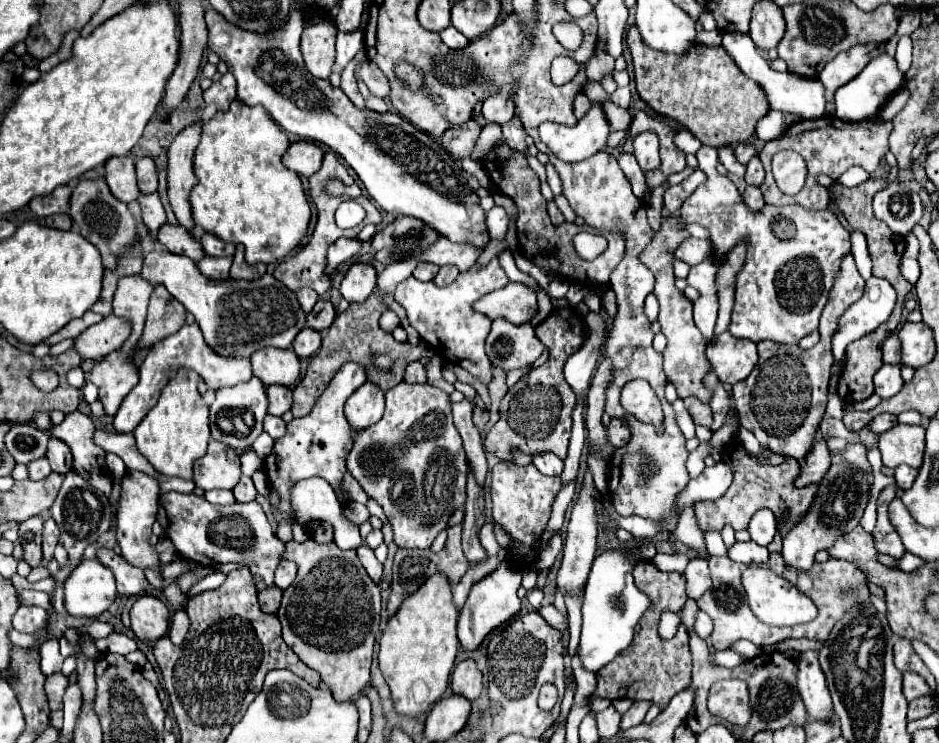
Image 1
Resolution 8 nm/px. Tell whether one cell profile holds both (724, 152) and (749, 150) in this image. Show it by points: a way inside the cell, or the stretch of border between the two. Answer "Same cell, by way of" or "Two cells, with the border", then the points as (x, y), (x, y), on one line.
Two cells, with the border (733, 146), (734, 154), (737, 158), (737, 161), (741, 163), (741, 165), (746, 166)

